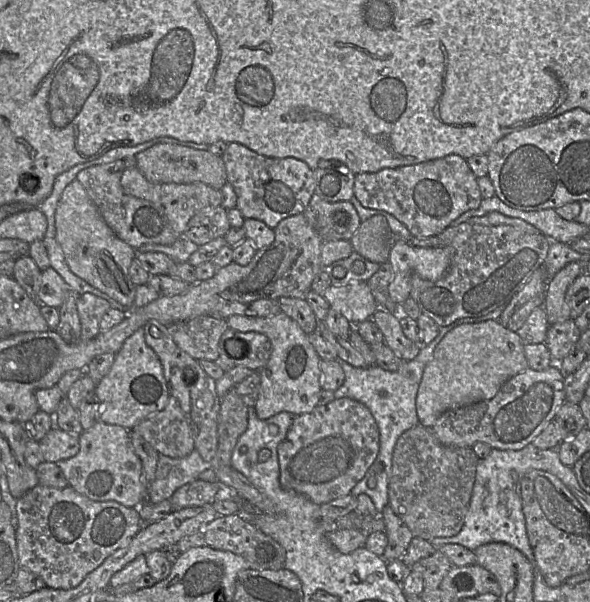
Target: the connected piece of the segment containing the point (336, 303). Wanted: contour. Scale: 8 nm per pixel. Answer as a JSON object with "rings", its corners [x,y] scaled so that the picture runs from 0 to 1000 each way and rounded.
{"rings":[[[593,467],[581,475],[559,473],[546,488],[558,512],[602,538],[629,528],[641,513],[639,502],[617,467]]]}

